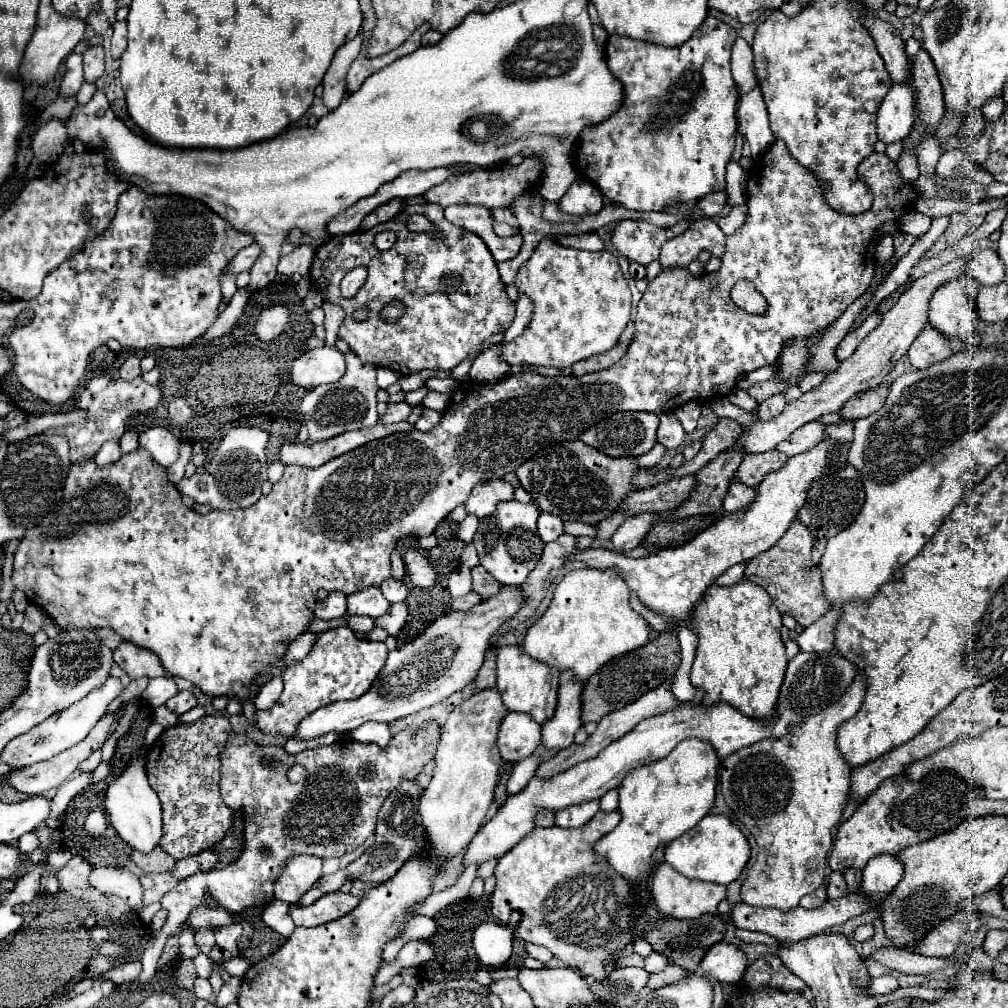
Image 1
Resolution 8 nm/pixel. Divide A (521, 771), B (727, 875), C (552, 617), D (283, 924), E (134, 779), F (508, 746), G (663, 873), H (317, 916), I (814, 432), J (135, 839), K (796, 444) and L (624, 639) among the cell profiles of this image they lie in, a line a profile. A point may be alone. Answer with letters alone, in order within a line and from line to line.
A
B
C L
D
E J
F
G
H
I K

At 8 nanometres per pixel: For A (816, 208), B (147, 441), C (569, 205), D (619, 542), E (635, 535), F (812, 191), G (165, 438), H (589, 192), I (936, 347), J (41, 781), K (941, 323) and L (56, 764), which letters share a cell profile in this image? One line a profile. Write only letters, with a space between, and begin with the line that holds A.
A F
B G
C H
D E
I
J L
K

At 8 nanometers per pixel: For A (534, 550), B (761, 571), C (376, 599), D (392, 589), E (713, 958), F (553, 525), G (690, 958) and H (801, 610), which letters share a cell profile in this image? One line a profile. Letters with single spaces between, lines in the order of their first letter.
A
B H
C
D
E
F
G

